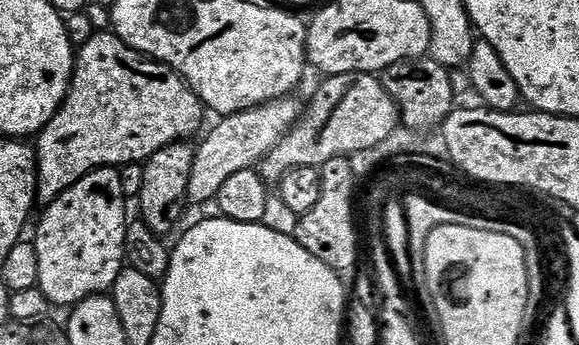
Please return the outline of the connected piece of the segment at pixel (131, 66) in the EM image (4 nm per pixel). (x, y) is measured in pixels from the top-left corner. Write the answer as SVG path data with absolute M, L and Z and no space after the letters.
M95 33L85 42L75 55L75 66L73 69L73 79L69 83L69 92L65 95L65 100L61 103L61 108L55 113L45 128L39 132L35 139L35 150L37 152L37 193L36 202L41 205L48 205L56 201L67 189L71 189L71 185L75 185L85 175L103 167L111 167L114 169L124 168L124 163L144 164L145 160L150 159L155 153L159 153L159 149L163 149L167 145L178 141L189 141L194 137L193 134L201 127L201 122L207 116L207 108L202 103L193 90L188 87L185 80L181 78L177 72L172 71L163 63L157 62L156 59L148 58L139 51L134 51L128 43L124 43L118 35L112 33Z

